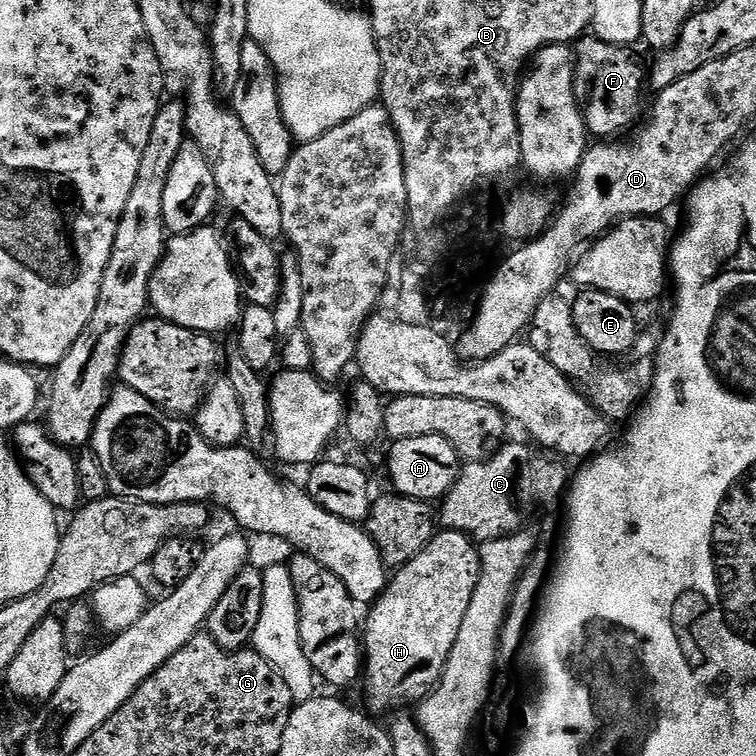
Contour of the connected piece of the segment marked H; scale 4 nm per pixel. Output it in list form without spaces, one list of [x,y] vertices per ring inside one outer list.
[[[437,531],[432,541],[410,562],[401,564],[389,579],[387,588],[367,609],[362,624],[364,646],[364,670],[362,685],[368,695],[371,711],[384,712],[387,708],[404,710],[407,704],[416,706],[431,694],[446,666],[447,658],[458,639],[458,632],[465,621],[466,610],[478,583],[480,549],[466,534],[461,532]]]

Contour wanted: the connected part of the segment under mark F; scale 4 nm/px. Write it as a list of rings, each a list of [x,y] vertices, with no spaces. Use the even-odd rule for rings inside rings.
[[[588,34],[575,45],[574,51],[576,98],[580,101],[580,112],[589,133],[596,138],[616,138],[635,129],[642,120],[640,111],[646,108],[640,101],[644,84],[646,88],[646,64],[640,61],[638,53],[632,52],[636,50],[622,44],[607,44],[594,34]]]

